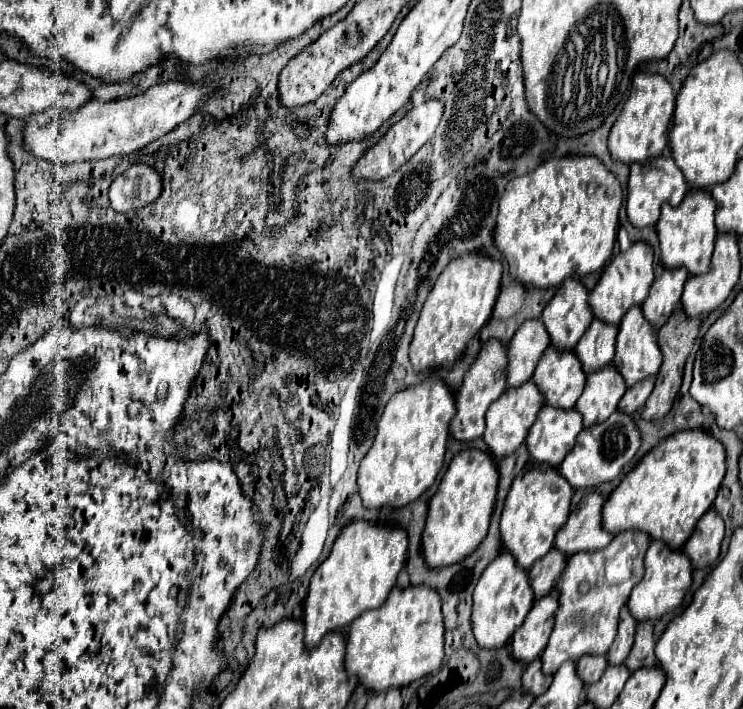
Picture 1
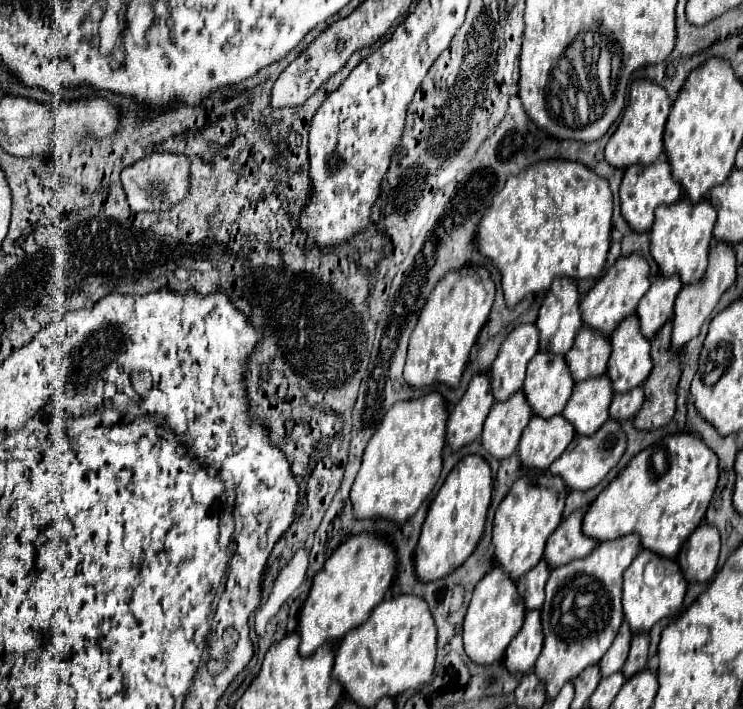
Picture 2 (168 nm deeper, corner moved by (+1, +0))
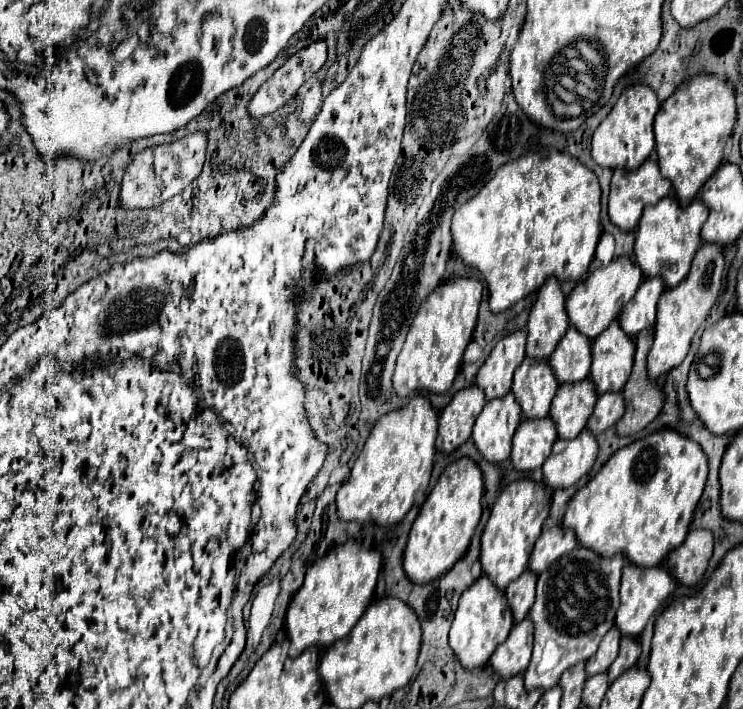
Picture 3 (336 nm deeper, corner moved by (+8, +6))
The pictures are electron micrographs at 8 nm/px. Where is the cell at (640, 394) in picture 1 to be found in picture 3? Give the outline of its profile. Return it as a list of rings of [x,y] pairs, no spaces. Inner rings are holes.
[[[604,393],[598,397],[594,413],[588,421],[588,429],[594,435],[600,435],[608,427],[614,427],[624,413],[624,395],[622,393]]]

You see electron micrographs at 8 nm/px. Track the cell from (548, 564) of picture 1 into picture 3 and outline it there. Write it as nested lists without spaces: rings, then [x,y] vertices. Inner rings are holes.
[[[526,569],[516,581],[512,581],[506,587],[504,595],[510,603],[510,609],[514,613],[516,623],[522,621],[528,615],[530,605],[534,603],[534,589],[536,589],[536,575],[530,569]]]

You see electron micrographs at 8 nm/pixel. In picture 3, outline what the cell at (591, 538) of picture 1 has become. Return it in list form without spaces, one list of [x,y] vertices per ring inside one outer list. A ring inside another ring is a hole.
[[[556,525],[552,529],[544,529],[540,539],[534,545],[532,557],[530,557],[530,571],[542,573],[542,569],[550,567],[552,561],[556,561],[560,555],[572,551],[578,545],[576,533],[572,529],[566,529],[562,525]]]

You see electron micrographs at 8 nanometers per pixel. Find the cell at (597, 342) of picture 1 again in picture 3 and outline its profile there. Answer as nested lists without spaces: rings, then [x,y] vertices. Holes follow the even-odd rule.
[[[568,327],[566,335],[558,343],[550,357],[550,365],[560,383],[576,383],[590,373],[590,339],[586,339],[578,329]]]

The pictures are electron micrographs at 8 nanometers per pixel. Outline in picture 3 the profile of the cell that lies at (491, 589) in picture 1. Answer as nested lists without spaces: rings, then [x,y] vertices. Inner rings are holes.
[[[482,575],[460,597],[460,603],[452,621],[452,629],[450,629],[450,647],[458,655],[462,667],[466,669],[484,667],[490,661],[494,649],[506,641],[512,625],[514,625],[514,619],[510,617],[506,595],[498,591],[496,585],[486,575]]]

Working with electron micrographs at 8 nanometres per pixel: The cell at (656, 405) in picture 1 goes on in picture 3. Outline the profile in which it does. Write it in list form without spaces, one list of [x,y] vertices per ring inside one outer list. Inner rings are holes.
[[[646,329],[636,335],[636,361],[630,381],[622,391],[626,399],[626,413],[616,423],[616,431],[620,437],[644,429],[650,421],[656,419],[656,415],[662,411],[666,401],[662,387],[646,375],[646,359],[650,345],[654,341],[652,333],[654,333],[652,329]]]

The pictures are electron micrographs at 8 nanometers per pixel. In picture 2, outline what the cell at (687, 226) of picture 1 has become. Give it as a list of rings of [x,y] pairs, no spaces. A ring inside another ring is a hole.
[[[679,199],[673,205],[657,207],[655,221],[649,233],[649,251],[655,263],[659,265],[661,275],[679,275],[683,285],[697,283],[707,267],[707,253],[711,243],[711,231],[717,219],[717,211],[709,201],[691,203],[689,199]]]

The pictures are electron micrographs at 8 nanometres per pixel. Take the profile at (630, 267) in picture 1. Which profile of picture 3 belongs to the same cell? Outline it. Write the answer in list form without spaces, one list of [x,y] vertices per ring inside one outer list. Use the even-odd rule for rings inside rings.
[[[616,257],[610,265],[598,267],[584,279],[584,283],[578,283],[566,299],[566,311],[570,317],[570,325],[574,325],[588,339],[598,337],[598,333],[608,329],[610,321],[616,319],[622,307],[634,297],[636,289],[642,283],[642,277],[644,277],[642,271],[638,269],[638,265],[634,265],[630,257]]]

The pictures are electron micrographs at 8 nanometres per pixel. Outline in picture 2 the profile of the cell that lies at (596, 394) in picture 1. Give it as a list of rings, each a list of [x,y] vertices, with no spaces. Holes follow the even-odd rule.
[[[607,375],[575,383],[563,417],[575,427],[575,433],[593,435],[597,427],[609,419],[611,399],[613,389],[609,387]]]

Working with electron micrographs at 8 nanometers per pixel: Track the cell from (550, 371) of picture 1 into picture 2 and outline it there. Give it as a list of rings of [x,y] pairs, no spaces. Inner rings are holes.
[[[537,353],[527,365],[523,393],[539,417],[553,417],[563,411],[573,391],[573,377],[563,355]]]

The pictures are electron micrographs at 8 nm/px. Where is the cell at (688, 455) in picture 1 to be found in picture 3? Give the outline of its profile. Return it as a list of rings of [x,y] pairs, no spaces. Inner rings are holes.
[[[662,429],[644,439],[634,441],[632,445],[616,451],[608,463],[594,475],[588,485],[584,485],[568,503],[562,527],[570,527],[578,543],[600,555],[624,553],[632,563],[642,567],[654,567],[664,561],[670,549],[676,549],[686,539],[688,527],[692,523],[694,509],[702,497],[704,483],[708,475],[708,459],[702,453],[702,447],[690,437],[680,435],[674,429]]]

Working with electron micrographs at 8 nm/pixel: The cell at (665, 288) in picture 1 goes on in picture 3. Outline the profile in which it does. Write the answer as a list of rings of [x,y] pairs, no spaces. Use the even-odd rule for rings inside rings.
[[[660,277],[644,279],[638,293],[620,313],[620,325],[630,337],[636,337],[644,329],[652,329],[656,323],[656,305],[664,291],[664,281]]]

